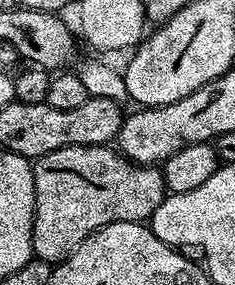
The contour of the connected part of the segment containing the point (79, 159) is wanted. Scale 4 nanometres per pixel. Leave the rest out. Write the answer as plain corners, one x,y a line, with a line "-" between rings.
105,144
68,146
37,157
34,170
33,255
57,266
96,230
112,222
146,222
168,195
163,169
127,160

